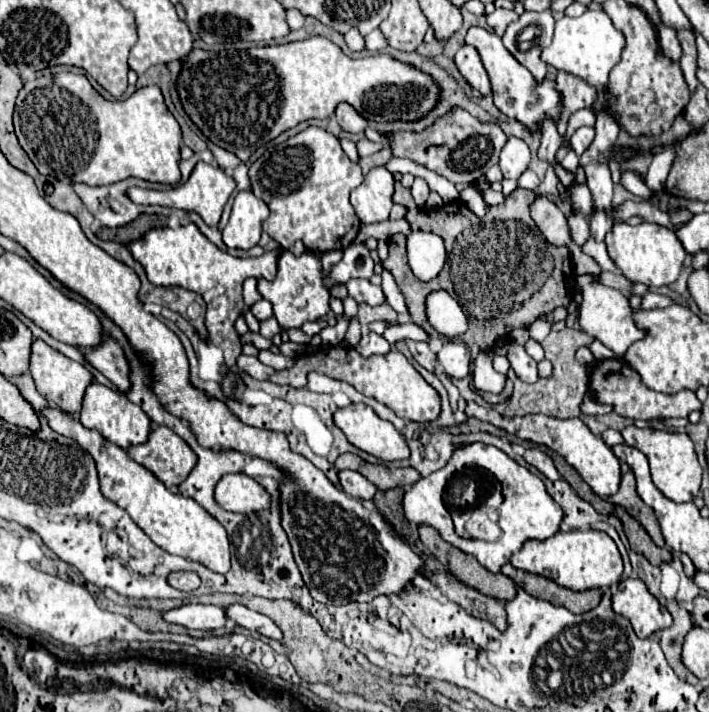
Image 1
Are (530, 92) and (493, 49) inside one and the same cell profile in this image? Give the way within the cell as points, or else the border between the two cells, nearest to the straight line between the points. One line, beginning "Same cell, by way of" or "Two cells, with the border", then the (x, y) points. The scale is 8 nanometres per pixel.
Same cell, by way of (514, 72)

